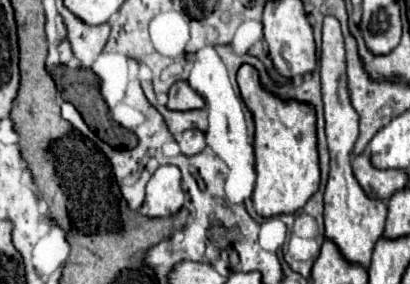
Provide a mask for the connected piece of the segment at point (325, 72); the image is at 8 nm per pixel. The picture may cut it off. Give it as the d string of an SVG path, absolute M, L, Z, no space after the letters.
M334 16L324 18L322 26L322 52L320 52L320 76L322 76L322 102L326 120L326 140L330 148L330 178L324 192L324 226L326 238L332 240L340 254L362 268L370 266L374 244L382 238L386 220L386 202L372 200L358 186L352 170L352 148L358 138L358 112L350 104L348 82L346 82L346 56L340 22Z

